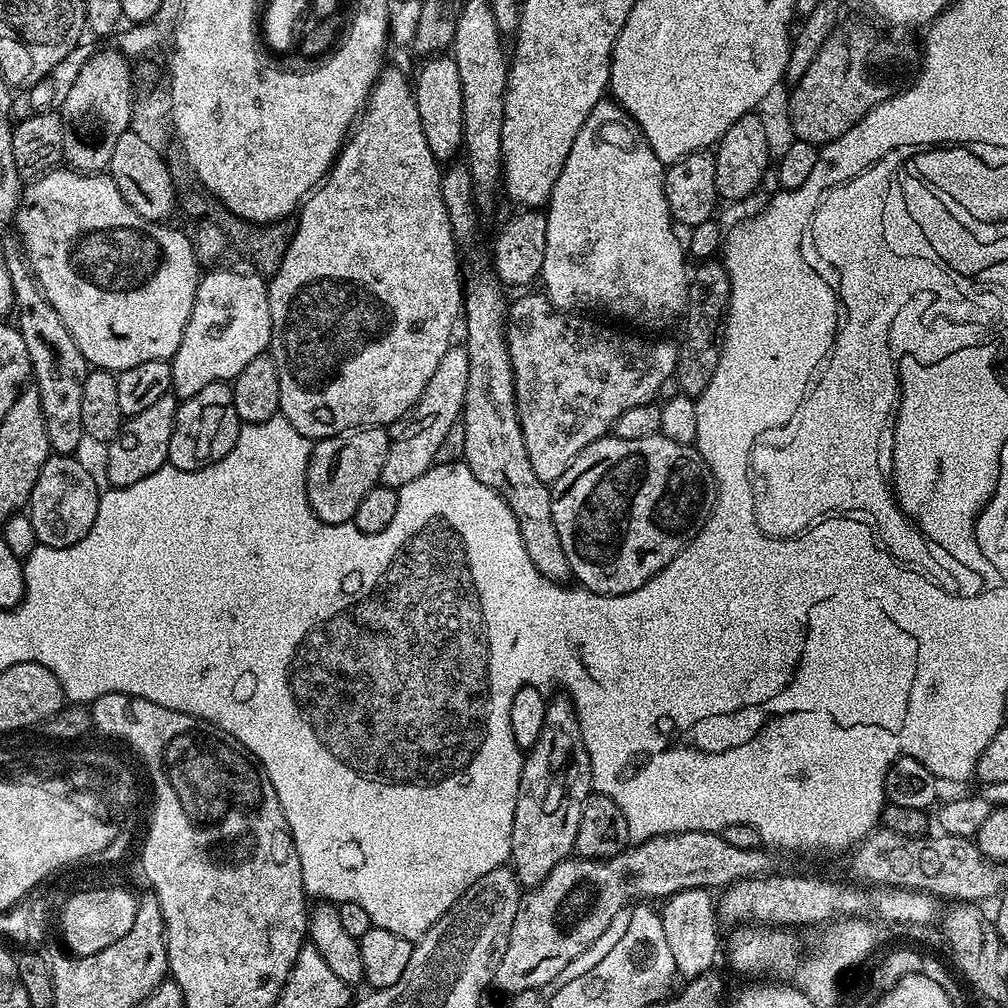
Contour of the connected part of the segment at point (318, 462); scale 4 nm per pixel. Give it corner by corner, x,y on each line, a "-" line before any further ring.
373,426
328,436
312,445
306,474
306,494
314,514
323,524
347,524
358,510
358,502
380,483
382,462
386,462
389,433

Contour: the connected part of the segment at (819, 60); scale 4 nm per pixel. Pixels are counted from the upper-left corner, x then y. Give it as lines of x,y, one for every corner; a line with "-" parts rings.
841,23
826,38
825,44
815,55
801,80
791,89
792,97
788,100
788,120
792,123
793,132
791,135
795,139
823,146
846,134
846,130
850,130
850,126
854,126
865,114
874,110
874,106
896,95
902,81
898,73
892,72
895,64
896,48
886,37
880,36
878,29
871,28
868,24

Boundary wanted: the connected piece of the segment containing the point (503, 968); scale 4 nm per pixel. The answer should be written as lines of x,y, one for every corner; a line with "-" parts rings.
670,832
667,836
655,836
633,843
609,860
569,858
558,862
558,866
550,870
550,878
546,878
542,886
523,893
514,926
510,926
506,954
502,954
502,962
498,962
498,970
494,974
491,987
497,988
504,998
511,998
522,990
542,990
546,982
558,978
558,974
562,974
562,970
566,970
566,966
570,966
570,962
574,962
578,954
598,942
606,926
610,926
616,915
625,911
633,901
656,902
652,900
659,901
682,890
723,890
740,880
762,878
775,869
774,862
766,851
768,850
764,848
736,849
718,832

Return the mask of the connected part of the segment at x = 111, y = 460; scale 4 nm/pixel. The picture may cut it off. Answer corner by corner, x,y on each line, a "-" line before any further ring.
169,394
158,398
154,406
142,410
142,414
129,416
120,426
120,432
107,445
108,448
108,484
113,488
125,488
134,482
142,482
154,470
168,463
170,434
174,434
174,422
178,400

